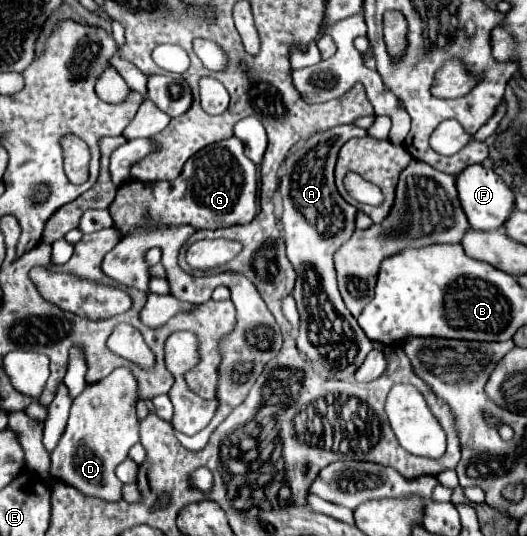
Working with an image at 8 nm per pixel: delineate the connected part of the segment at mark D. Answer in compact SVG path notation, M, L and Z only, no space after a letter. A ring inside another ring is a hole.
M117 368L107 378L97 384L87 386L71 406L71 416L65 434L61 436L57 448L51 454L51 476L63 480L89 496L97 496L109 502L121 500L121 482L115 476L115 466L127 458L127 450L139 442L137 434L137 416L135 416L135 402L137 402L137 384L129 368Z

